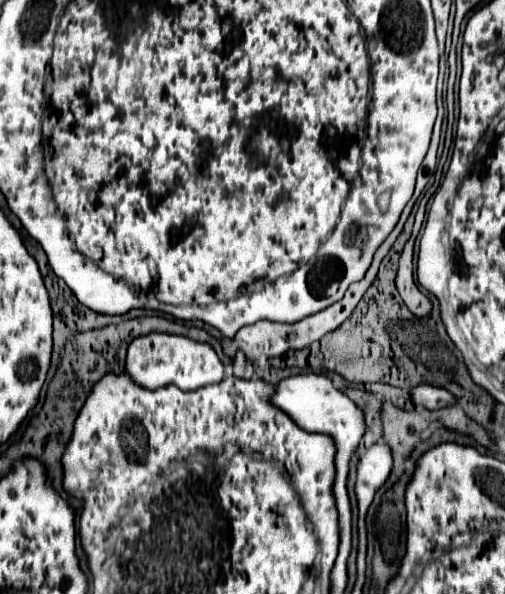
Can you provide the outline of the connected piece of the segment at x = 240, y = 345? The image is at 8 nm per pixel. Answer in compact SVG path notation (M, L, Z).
M375 257L375 261L371 263L369 271L365 273L365 277L363 277L361 281L349 285L349 289L345 291L345 297L343 297L341 301L337 301L337 303L329 305L327 309L323 309L323 311L319 311L319 313L315 313L315 315L309 315L309 317L305 317L305 319L301 319L301 321L297 321L297 323L291 323L291 325L273 323L273 321L257 321L255 325L243 327L243 329L237 331L237 335L235 335L233 339L227 339L227 337L219 339L219 341L221 341L221 347L223 347L223 353L225 353L229 359L235 359L237 351L241 351L251 363L255 363L255 361L259 361L261 357L267 357L267 359L279 357L279 355L283 355L283 353L287 353L287 351L291 351L291 349L303 349L303 347L307 347L309 343L319 341L325 333L337 329L337 327L351 315L351 311L357 307L357 303L361 301L361 297L365 295L365 291L371 287L371 283L373 283L373 279L375 279L375 275L377 275L377 269L379 269L379 261L381 261L381 259Z

